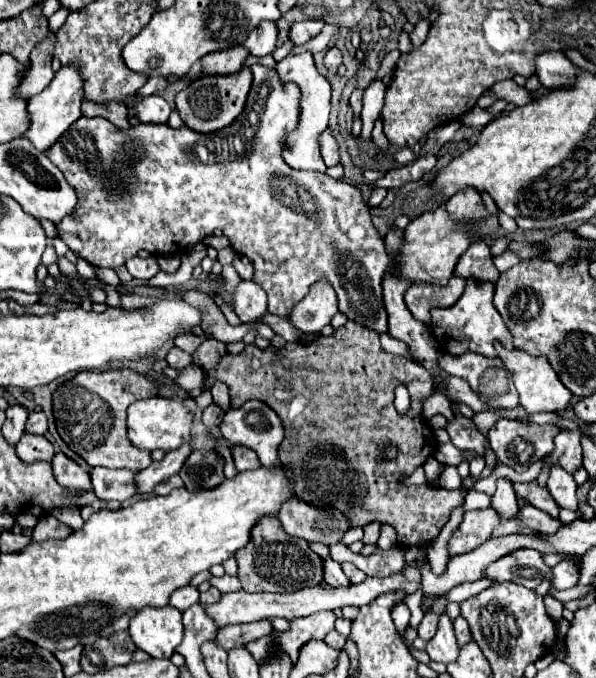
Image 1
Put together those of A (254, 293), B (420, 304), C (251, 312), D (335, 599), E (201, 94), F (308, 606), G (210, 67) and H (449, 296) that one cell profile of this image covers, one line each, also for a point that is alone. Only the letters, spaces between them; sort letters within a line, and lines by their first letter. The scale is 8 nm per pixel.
A C
B H
D F
E
G

